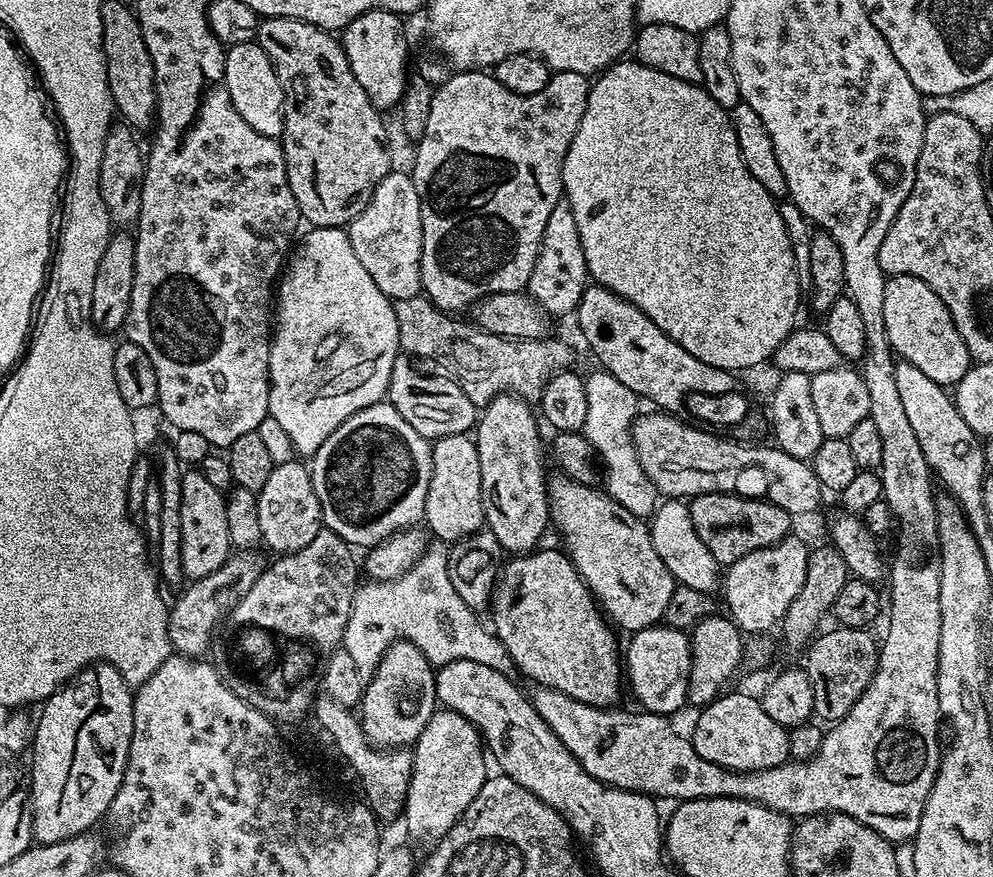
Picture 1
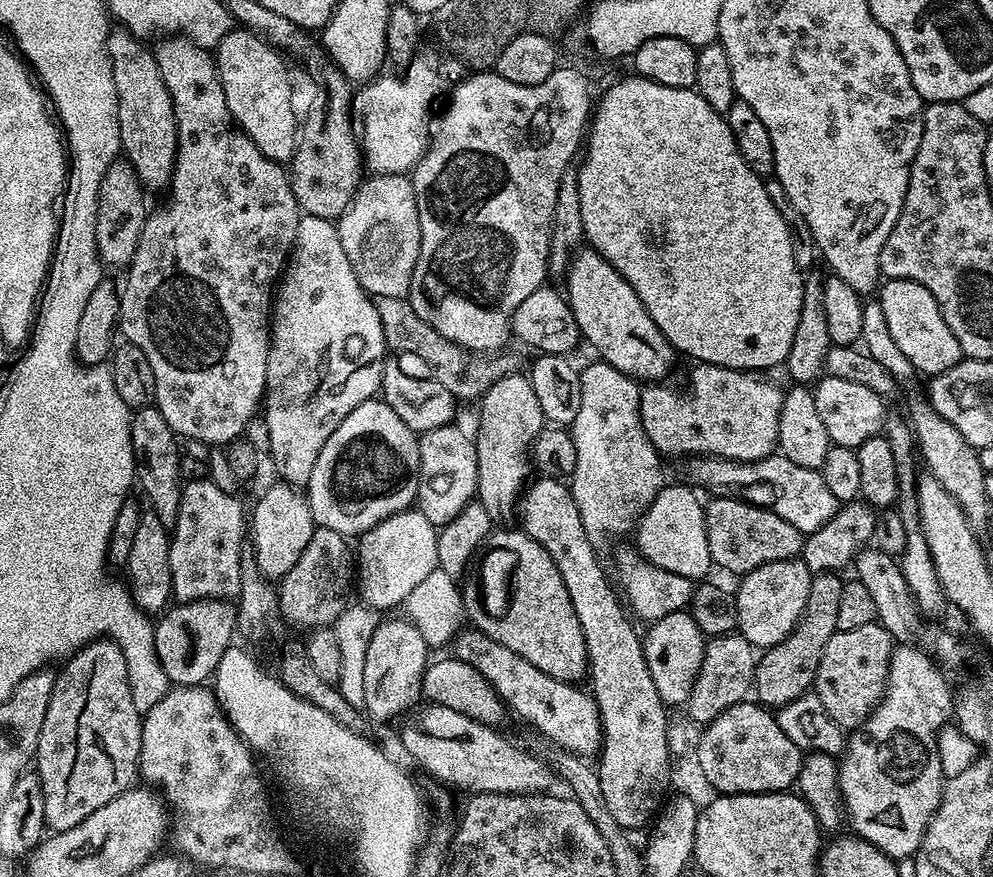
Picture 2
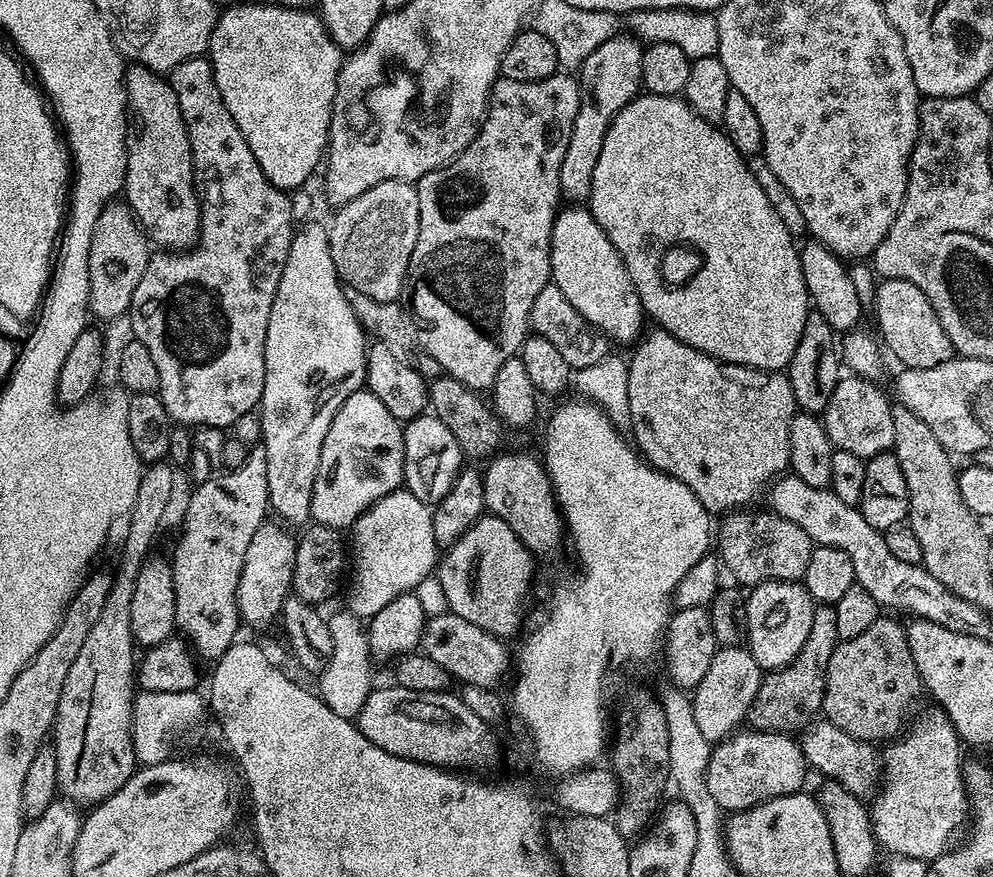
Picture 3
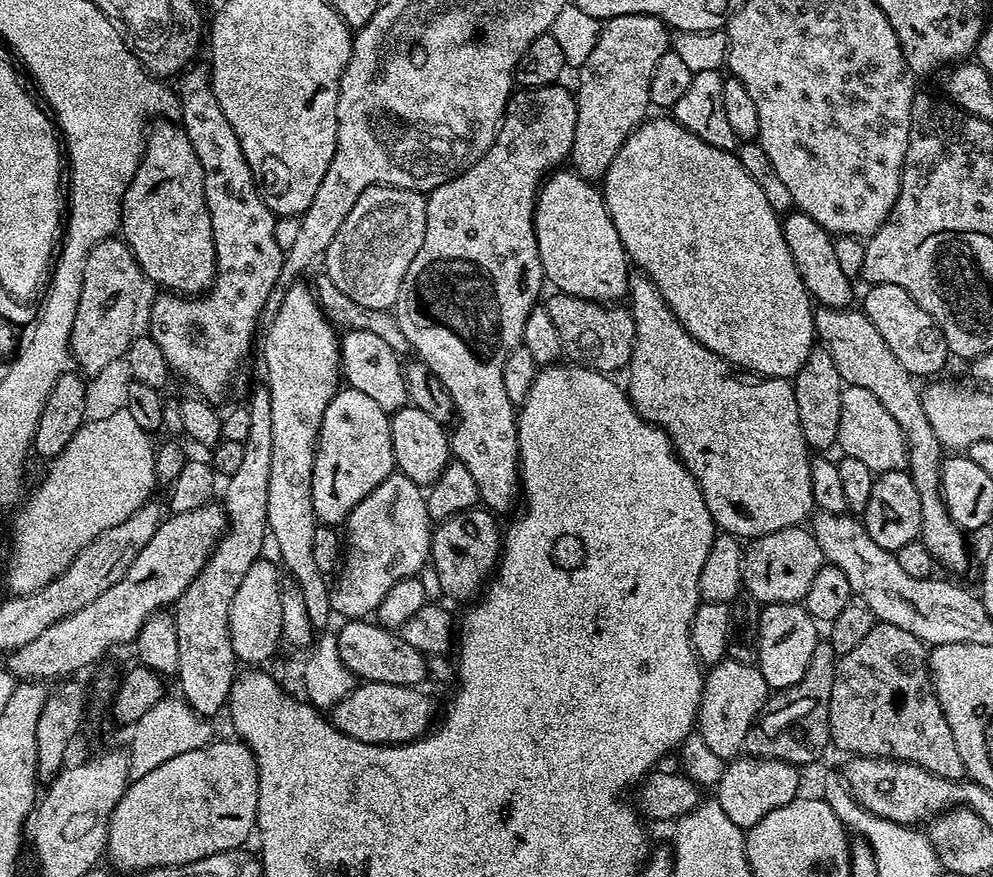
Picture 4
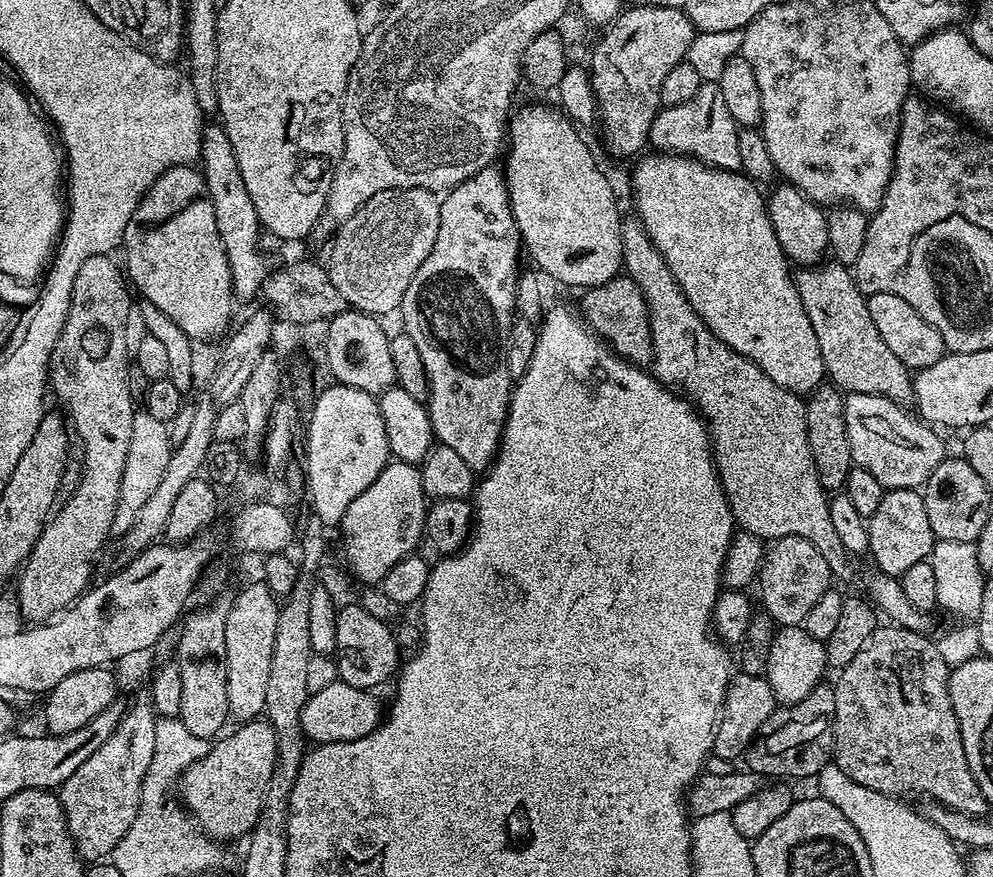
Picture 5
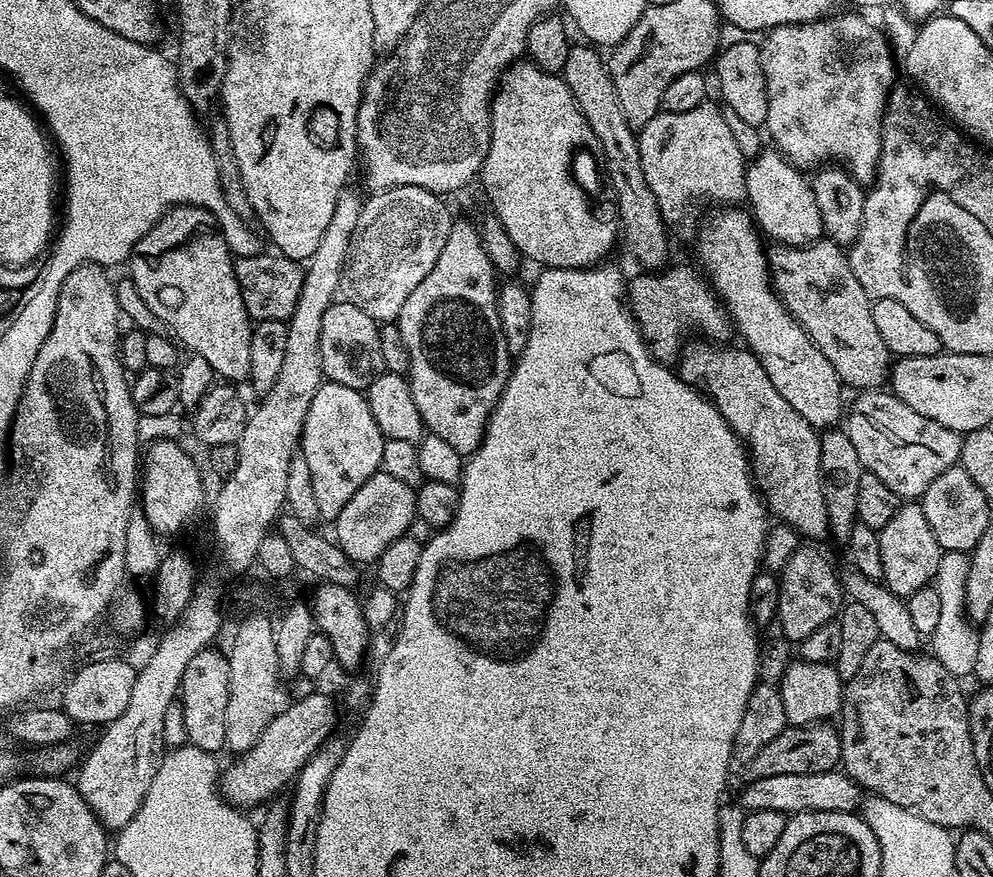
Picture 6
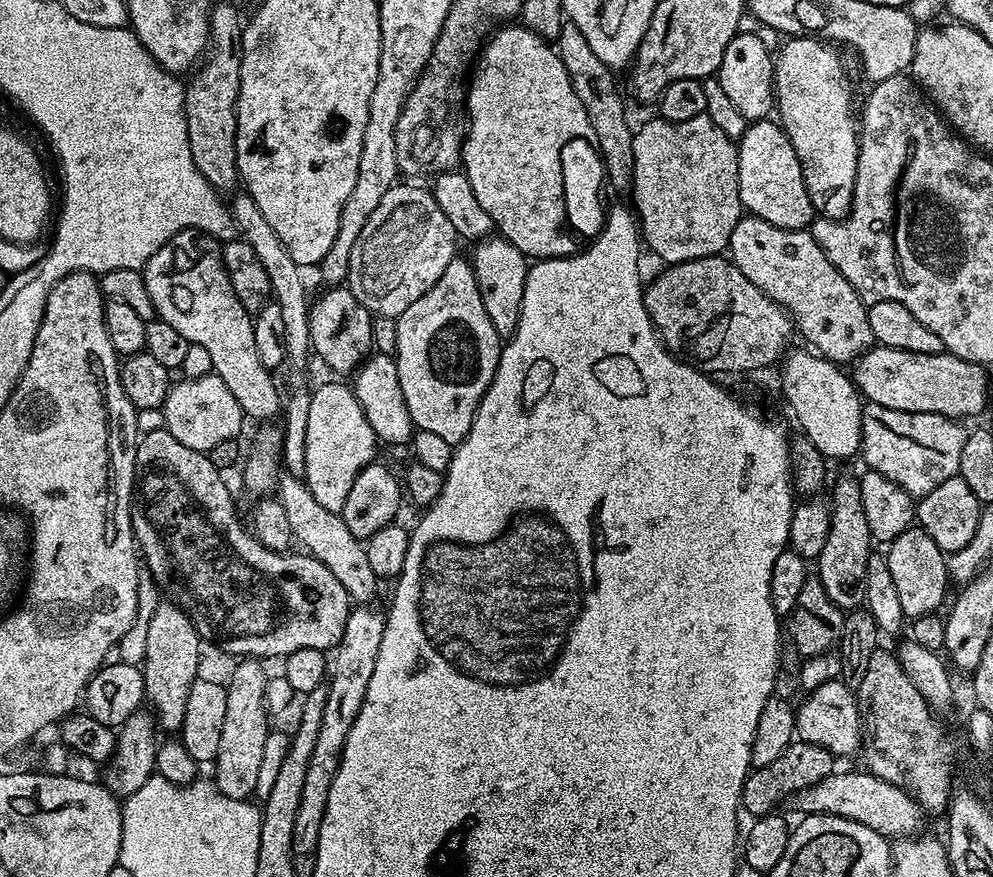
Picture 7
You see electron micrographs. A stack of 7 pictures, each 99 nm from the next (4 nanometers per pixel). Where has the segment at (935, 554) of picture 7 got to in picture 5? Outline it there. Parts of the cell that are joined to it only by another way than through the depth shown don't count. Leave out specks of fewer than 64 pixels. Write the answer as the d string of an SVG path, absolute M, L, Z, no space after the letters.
M889 488L884 493L882 502L878 502L878 510L874 510L868 521L868 552L877 565L879 571L888 576L899 578L903 572L910 570L914 562L922 562L929 559L932 552L934 537L930 530L930 518L926 518L926 502L923 495L914 488Z

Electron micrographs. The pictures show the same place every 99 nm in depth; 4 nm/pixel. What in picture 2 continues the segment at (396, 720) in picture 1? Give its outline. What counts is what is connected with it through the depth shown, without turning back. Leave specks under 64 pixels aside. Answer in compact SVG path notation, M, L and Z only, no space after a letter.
M401 618L401 620L381 619L370 638L370 646L366 646L366 666L362 670L366 712L369 712L376 720L392 720L395 716L400 718L413 711L421 703L422 678L429 663L430 649L426 638L422 638L422 634L418 634L418 626L414 626L407 618Z

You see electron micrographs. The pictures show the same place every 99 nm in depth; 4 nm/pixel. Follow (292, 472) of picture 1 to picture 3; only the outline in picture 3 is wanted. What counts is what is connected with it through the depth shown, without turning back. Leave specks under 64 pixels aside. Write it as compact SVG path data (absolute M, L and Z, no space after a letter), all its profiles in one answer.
M265 522L250 538L250 547L246 550L246 562L242 562L242 574L238 578L238 594L236 601L240 607L240 619L245 625L252 628L264 628L271 620L275 621L284 608L284 600L292 592L292 575L296 565L297 537L291 536L289 529L283 523Z

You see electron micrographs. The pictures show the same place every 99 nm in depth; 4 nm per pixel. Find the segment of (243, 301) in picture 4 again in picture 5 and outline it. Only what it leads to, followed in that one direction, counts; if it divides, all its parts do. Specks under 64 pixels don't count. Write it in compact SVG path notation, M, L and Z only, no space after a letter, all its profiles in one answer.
M208 122L203 125L199 163L204 164L204 168L202 167L204 184L214 202L214 218L218 218L218 234L226 246L226 258L230 262L232 275L232 291L239 299L241 296L242 299L248 300L255 292L257 295L263 289L264 282L270 275L269 257L260 246L262 235L260 219L254 210L254 202L250 202L246 182L242 182L242 170L238 170L238 158L234 158L234 146L230 146L230 138L219 123Z

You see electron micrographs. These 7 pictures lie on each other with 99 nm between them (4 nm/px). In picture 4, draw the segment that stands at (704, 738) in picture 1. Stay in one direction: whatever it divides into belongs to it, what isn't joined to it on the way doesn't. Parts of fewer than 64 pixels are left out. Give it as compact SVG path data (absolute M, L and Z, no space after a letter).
M744 754L733 759L715 781L714 799L734 826L747 830L762 822L770 810L778 810L778 806L786 806L801 795L800 772L797 765L787 764L785 760Z

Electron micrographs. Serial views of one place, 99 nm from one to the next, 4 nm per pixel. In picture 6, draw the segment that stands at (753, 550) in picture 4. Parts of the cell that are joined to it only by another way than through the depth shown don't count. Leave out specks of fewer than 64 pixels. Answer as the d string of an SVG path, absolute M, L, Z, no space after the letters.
M801 546L778 572L778 591L780 597L776 603L776 616L782 624L782 630L788 640L799 642L810 638L818 626L826 626L837 619L842 607L842 580L832 569L832 564L819 552L819 547Z

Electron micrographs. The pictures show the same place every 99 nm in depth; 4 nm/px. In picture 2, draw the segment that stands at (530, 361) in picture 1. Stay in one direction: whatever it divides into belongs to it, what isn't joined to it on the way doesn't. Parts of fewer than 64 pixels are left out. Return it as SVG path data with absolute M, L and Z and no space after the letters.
M375 297L376 310L378 318L382 320L382 330L384 331L384 343L389 349L392 348L396 352L405 352L408 356L417 356L422 363L428 364L431 379L442 382L442 386L446 386L446 390L450 390L450 394L455 396L457 401L464 400L475 401L483 396L494 382L498 382L498 378L509 376L517 371L518 365L512 356L504 356L505 354L484 355L475 352L467 352L464 348L459 348L454 342L450 342L446 338L442 338L442 334L438 334L438 330L434 330L426 322L422 322L422 318L418 318L418 314L414 314L414 310L410 306L410 302L406 298L382 298Z

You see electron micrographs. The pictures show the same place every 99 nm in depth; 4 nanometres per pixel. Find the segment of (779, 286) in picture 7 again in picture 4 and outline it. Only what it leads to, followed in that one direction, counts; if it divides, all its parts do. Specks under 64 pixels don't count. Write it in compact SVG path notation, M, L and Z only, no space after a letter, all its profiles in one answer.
M847 308L815 309L816 334L819 343L834 358L834 366L838 366L838 374L842 374L845 385L862 386L862 390L870 390L878 402L890 413L890 418L898 422L898 430L902 430L904 441L908 447L906 471L914 482L914 490L918 490L918 502L922 502L922 522L918 539L930 550L933 561L952 572L964 572L970 561L969 541L966 533L950 518L950 510L946 510L946 502L940 489L940 465L946 459L946 449L938 442L938 434L934 434L934 426L930 426L930 418L926 418L926 410L922 410L921 389L916 388L917 381L908 373L906 366L894 358L890 346L878 334L874 322L866 318L863 310L852 312Z

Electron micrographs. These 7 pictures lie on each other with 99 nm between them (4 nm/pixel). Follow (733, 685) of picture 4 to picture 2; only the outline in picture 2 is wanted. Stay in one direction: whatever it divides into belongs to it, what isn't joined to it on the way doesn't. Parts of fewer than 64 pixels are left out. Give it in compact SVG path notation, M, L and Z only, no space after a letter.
M713 636L704 645L702 670L698 670L698 678L694 682L694 690L690 690L690 698L686 705L688 716L697 726L714 722L722 710L730 710L730 706L745 703L744 696L753 691L752 679L756 673L757 653L751 642L744 636Z

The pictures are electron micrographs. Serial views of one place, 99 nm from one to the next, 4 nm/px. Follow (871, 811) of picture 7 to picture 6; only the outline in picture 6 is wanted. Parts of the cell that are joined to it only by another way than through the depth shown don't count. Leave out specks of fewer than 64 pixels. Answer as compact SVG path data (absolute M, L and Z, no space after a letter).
M843 771L814 774L774 774L774 778L749 779L740 792L739 807L745 813L778 810L785 814L798 812L856 812L862 804L862 789Z

